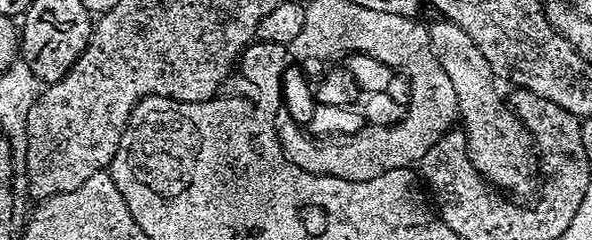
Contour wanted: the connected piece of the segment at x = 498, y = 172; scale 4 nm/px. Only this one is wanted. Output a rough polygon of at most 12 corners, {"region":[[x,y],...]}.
{"region":[[456,22],[427,26],[473,168],[531,190],[533,139]]}

